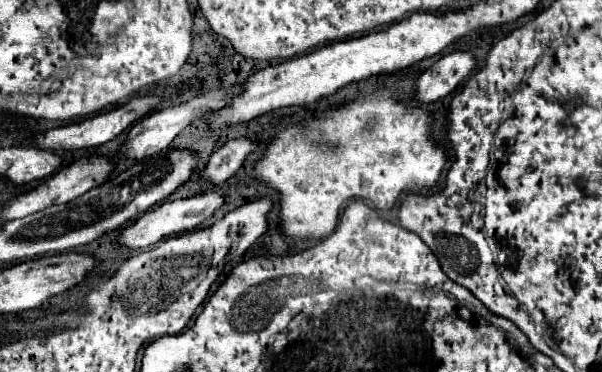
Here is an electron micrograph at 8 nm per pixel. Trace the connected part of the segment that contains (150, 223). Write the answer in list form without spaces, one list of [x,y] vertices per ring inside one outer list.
[[[211,187],[211,189],[207,189],[201,195],[195,195],[195,197],[189,197],[189,199],[179,199],[179,201],[163,203],[163,205],[159,205],[159,207],[143,213],[139,219],[135,219],[135,223],[131,223],[129,227],[125,227],[117,235],[117,245],[129,247],[129,249],[147,249],[149,245],[155,245],[163,237],[171,237],[171,235],[179,235],[179,233],[191,231],[199,223],[203,223],[205,219],[209,219],[213,215],[213,211],[223,205],[223,201],[225,201],[223,199],[223,191],[219,187]]]

